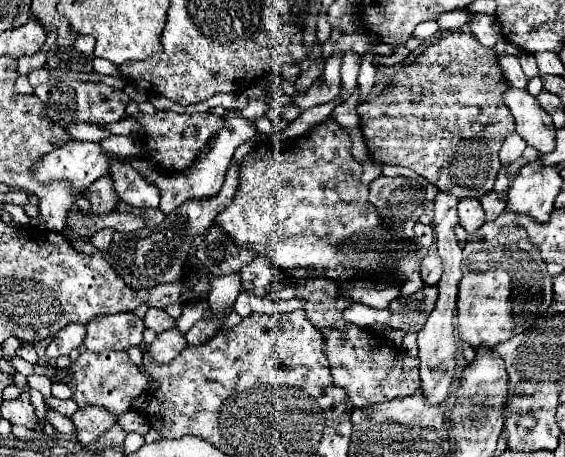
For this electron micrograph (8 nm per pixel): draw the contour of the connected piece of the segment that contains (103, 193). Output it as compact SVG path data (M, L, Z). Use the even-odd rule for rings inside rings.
M110 174L96 180L84 194L86 194L86 200L90 202L90 208L84 210L82 214L108 216L114 212L118 198L116 198L116 190L114 190L114 182Z

